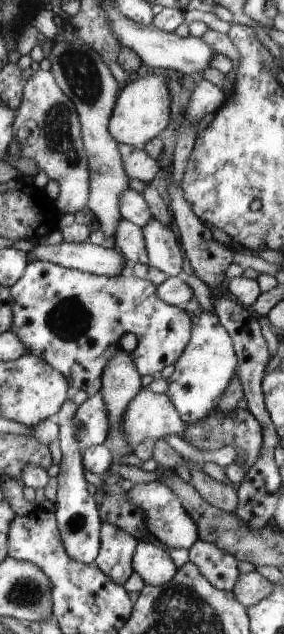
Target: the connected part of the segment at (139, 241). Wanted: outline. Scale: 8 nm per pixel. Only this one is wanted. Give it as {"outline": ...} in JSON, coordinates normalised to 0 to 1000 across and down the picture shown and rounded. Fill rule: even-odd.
{"outline":[[[430,347],[415,352],[405,391],[461,418],[482,415],[514,418],[525,415],[507,364],[458,349]]]}

